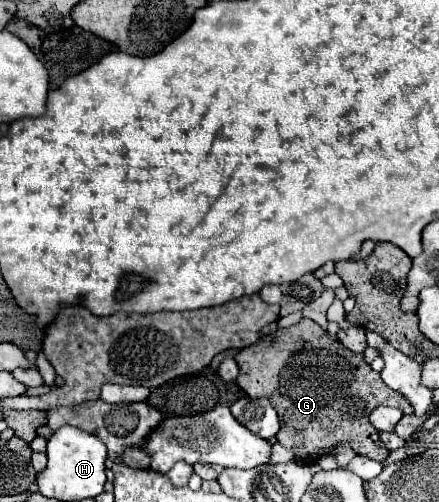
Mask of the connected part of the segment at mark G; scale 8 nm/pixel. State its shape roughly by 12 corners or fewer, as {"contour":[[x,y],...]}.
{"contour":[[315,321],[237,355],[237,385],[269,397],[277,441],[313,463],[341,441],[385,461],[369,423],[411,411],[361,353]]}

